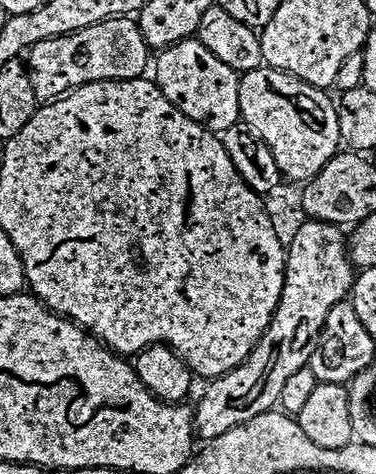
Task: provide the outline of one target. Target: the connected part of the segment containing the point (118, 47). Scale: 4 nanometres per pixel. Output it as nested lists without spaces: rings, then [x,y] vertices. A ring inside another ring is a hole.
[[[113,16],[94,26],[86,26],[77,32],[71,32],[58,38],[50,38],[38,42],[26,56],[26,67],[30,74],[30,82],[34,86],[37,101],[51,102],[90,82],[99,80],[134,80],[145,75],[144,67],[150,64],[150,49],[142,38],[142,30],[135,19],[128,16]]]

